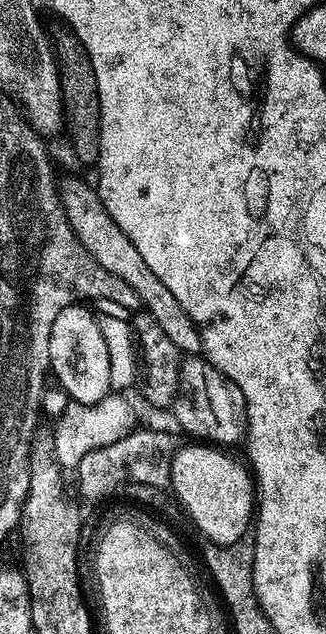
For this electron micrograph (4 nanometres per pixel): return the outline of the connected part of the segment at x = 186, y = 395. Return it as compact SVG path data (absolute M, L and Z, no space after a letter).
M183 357L178 388L180 396L174 399L172 413L175 420L194 437L191 439L206 444L226 444L222 442L234 442L237 438L239 441L243 437L240 406L234 403L235 391L228 385L227 379L222 377L221 370L206 361L205 357Z

